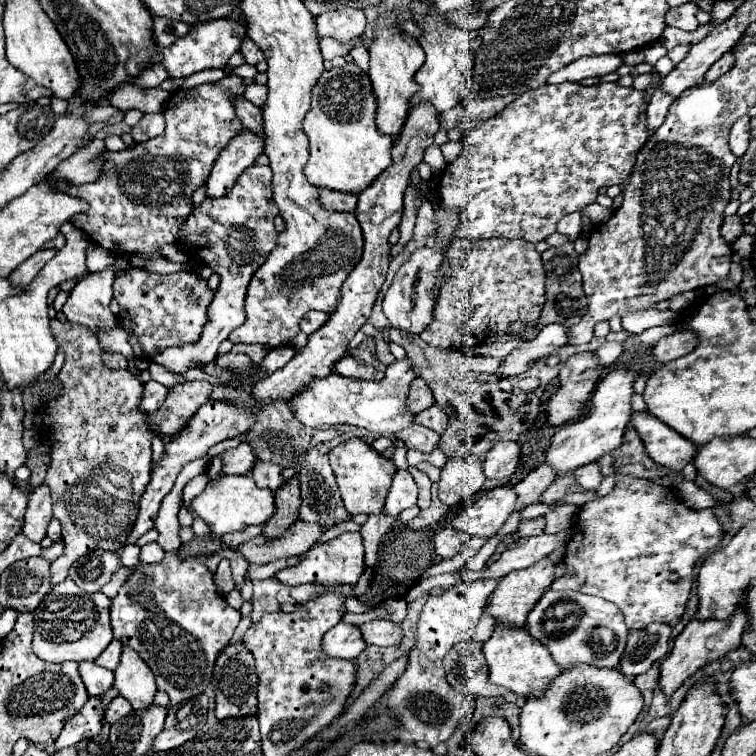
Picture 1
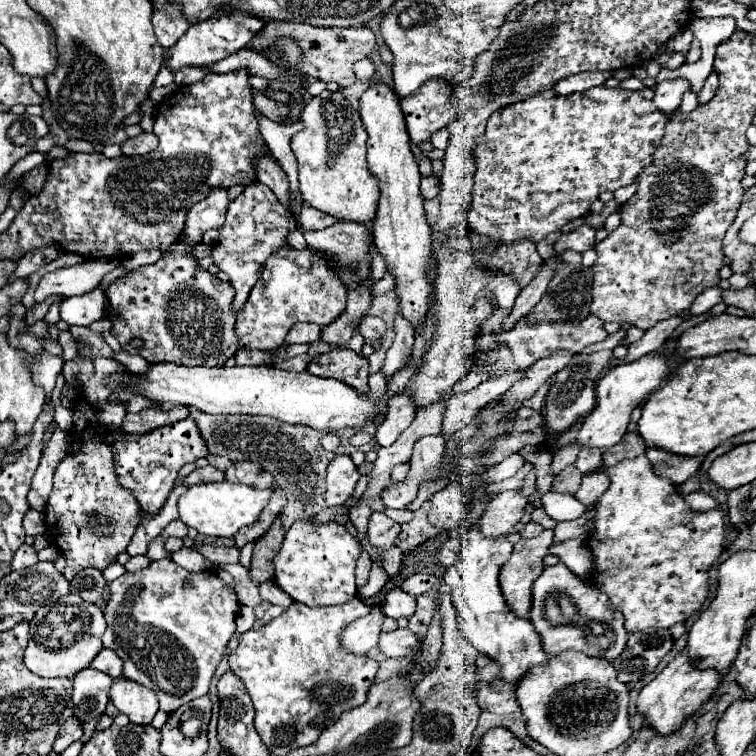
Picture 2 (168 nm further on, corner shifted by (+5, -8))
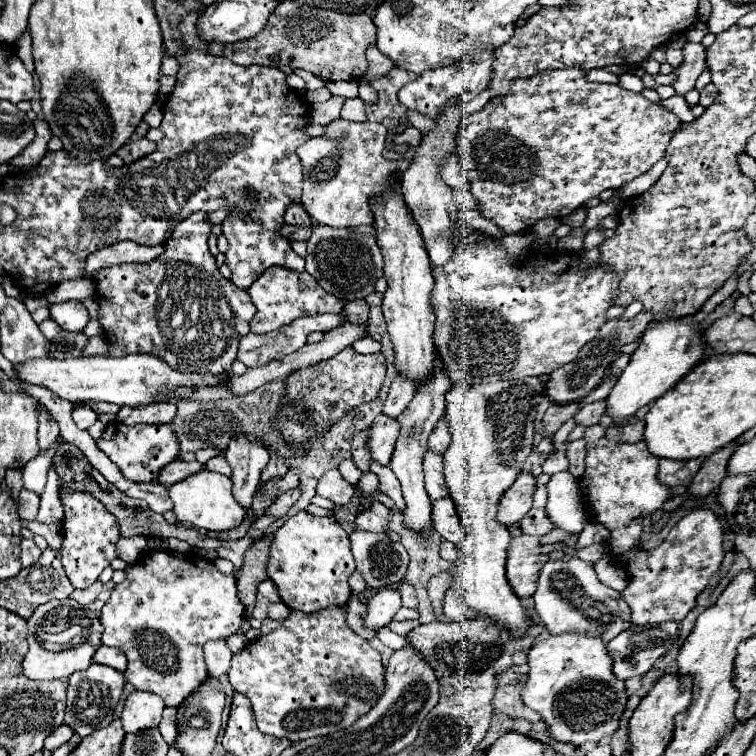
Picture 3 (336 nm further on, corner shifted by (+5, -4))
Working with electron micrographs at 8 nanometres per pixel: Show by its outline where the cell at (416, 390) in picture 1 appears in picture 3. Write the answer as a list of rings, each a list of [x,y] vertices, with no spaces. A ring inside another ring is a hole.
[[[378,414],[372,424],[372,434],[368,440],[372,458],[380,464],[388,464],[394,452],[394,444],[398,438],[398,422],[390,420],[390,416]]]

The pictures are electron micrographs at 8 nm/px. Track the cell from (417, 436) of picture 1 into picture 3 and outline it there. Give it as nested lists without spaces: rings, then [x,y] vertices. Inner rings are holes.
[[[364,472],[362,478],[358,480],[358,486],[360,486],[362,494],[372,494],[378,486],[378,476],[374,472]]]

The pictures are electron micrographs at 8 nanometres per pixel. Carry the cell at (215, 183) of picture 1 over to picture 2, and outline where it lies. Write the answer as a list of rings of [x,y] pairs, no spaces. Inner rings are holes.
[[[210,192],[202,204],[194,204],[194,208],[186,214],[182,242],[172,244],[156,264],[136,268],[108,288],[106,298],[112,334],[116,334],[124,350],[138,354],[152,364],[162,360],[178,366],[206,368],[224,366],[226,360],[236,354],[236,314],[232,310],[234,288],[210,272],[200,270],[198,260],[192,256],[192,250],[202,242],[204,232],[224,224],[226,208],[226,192]],[[134,338],[144,342],[142,348],[132,348],[130,342]]]

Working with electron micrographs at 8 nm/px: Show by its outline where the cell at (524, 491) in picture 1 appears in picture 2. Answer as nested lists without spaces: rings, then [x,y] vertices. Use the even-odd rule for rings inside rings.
[[[572,440],[572,442],[564,444],[564,446],[554,454],[554,460],[552,460],[552,474],[558,474],[564,466],[576,462],[578,446],[580,446],[580,444],[576,444],[576,440]]]

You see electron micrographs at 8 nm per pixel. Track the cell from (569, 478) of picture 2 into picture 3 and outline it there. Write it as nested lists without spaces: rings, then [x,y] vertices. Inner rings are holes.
[[[574,440],[568,444],[568,450],[566,450],[566,456],[568,456],[568,462],[570,462],[570,474],[576,476],[576,480],[582,478],[582,472],[584,472],[584,456],[586,456],[586,444],[584,440]]]

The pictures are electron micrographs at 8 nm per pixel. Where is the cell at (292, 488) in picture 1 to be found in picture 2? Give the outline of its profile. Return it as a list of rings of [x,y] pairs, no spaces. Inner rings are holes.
[[[278,518],[278,522],[274,522],[270,526],[270,530],[258,538],[254,552],[252,552],[252,564],[250,564],[250,580],[260,584],[260,582],[268,582],[274,578],[274,556],[282,544],[282,536],[284,536],[284,528],[282,522]]]

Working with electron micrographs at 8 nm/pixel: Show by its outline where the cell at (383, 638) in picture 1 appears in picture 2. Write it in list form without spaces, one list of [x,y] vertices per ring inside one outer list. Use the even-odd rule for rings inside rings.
[[[398,628],[394,632],[382,632],[380,636],[380,650],[386,654],[386,656],[412,656],[416,658],[422,650],[422,640],[410,632],[408,628]]]

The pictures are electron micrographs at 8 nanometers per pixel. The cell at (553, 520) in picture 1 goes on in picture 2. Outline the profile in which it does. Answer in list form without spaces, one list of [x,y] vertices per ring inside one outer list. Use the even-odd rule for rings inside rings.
[[[544,530],[530,540],[518,540],[510,560],[500,570],[500,588],[516,616],[526,616],[532,606],[532,584],[542,574],[542,558],[554,542],[554,532]]]

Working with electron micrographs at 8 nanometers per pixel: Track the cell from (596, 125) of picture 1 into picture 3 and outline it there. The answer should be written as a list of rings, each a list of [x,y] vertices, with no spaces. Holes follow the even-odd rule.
[[[578,68],[546,70],[532,78],[514,80],[502,102],[490,102],[482,110],[486,110],[482,112],[484,118],[478,118],[472,132],[472,118],[468,128],[460,130],[458,154],[462,172],[478,200],[480,214],[492,220],[504,234],[526,232],[526,228],[542,218],[564,218],[590,198],[596,198],[602,190],[616,190],[644,174],[664,158],[666,144],[680,126],[680,120],[660,104],[624,90],[618,84],[588,82],[586,74]]]

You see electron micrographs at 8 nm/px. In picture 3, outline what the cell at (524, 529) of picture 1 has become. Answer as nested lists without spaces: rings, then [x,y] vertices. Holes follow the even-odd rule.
[[[532,508],[532,510],[520,520],[520,528],[522,528],[524,534],[544,536],[544,534],[548,534],[548,532],[554,528],[554,524],[548,520],[548,516],[546,516],[546,512],[544,512],[542,508],[540,508],[540,510]]]

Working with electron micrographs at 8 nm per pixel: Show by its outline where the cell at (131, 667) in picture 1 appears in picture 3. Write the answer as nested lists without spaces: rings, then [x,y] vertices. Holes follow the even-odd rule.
[[[136,690],[126,698],[120,720],[124,724],[124,730],[132,734],[142,728],[156,728],[160,724],[162,710],[164,710],[164,704],[160,696],[154,696],[154,692]]]

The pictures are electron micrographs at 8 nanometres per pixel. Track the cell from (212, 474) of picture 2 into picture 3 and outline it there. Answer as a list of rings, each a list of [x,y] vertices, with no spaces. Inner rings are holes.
[[[174,460],[174,462],[170,462],[166,468],[162,468],[158,480],[160,480],[160,484],[164,484],[164,486],[172,486],[172,484],[176,484],[176,482],[180,482],[180,480],[184,480],[184,478],[200,472],[200,470],[204,470],[204,468],[206,468],[206,466],[200,464],[200,462],[196,462],[196,460],[194,460],[194,462]]]

